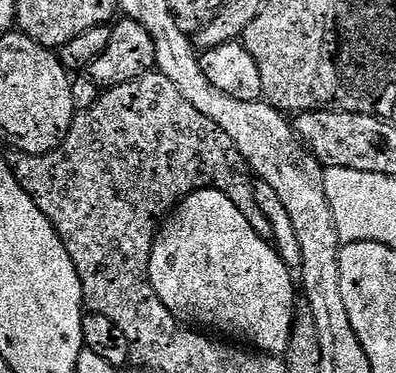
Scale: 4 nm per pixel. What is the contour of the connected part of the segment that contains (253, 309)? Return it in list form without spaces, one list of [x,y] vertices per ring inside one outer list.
[[[214,188],[195,190],[167,215],[158,227],[148,272],[157,296],[180,323],[207,332],[220,330],[223,334],[232,334],[243,341],[240,343],[276,356],[286,355],[295,320],[297,282],[291,279],[291,274],[278,250],[254,231],[241,208]]]

